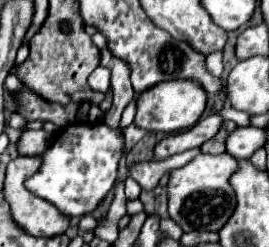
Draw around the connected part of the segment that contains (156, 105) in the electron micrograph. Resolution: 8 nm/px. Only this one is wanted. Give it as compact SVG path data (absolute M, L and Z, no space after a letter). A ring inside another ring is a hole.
M171 80L155 84L155 88L147 88L145 92L137 94L137 114L135 114L135 126L143 130L155 130L155 132L181 132L197 124L207 104L205 90L195 80Z

